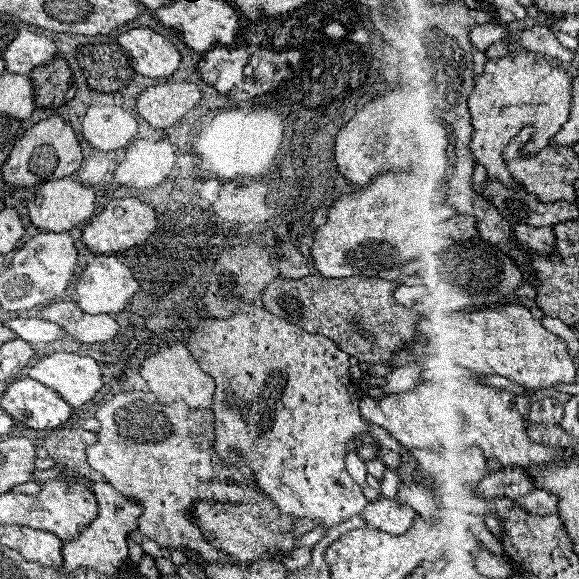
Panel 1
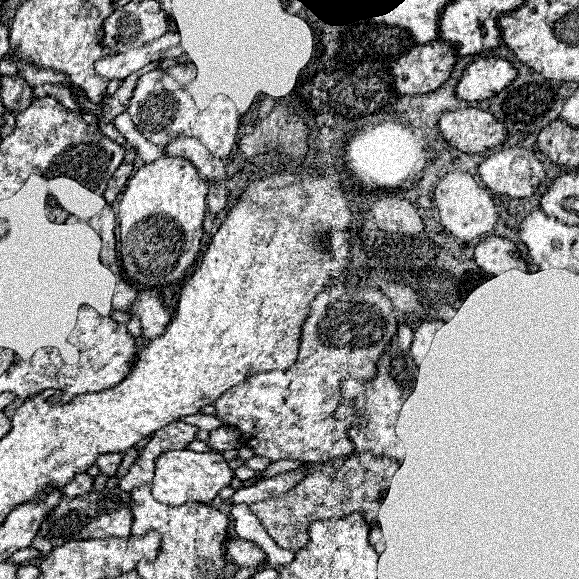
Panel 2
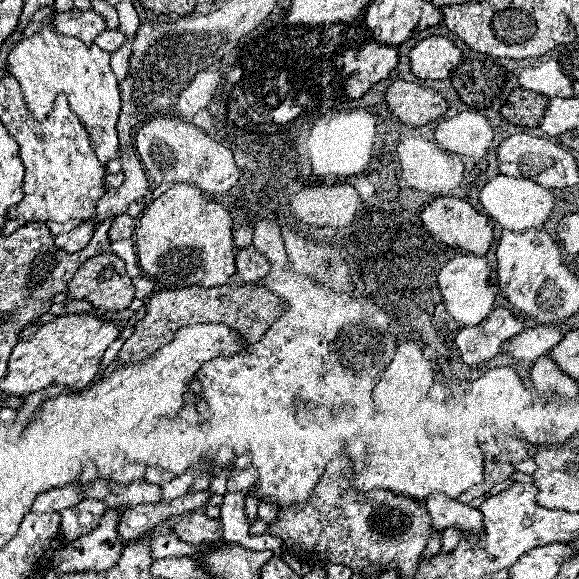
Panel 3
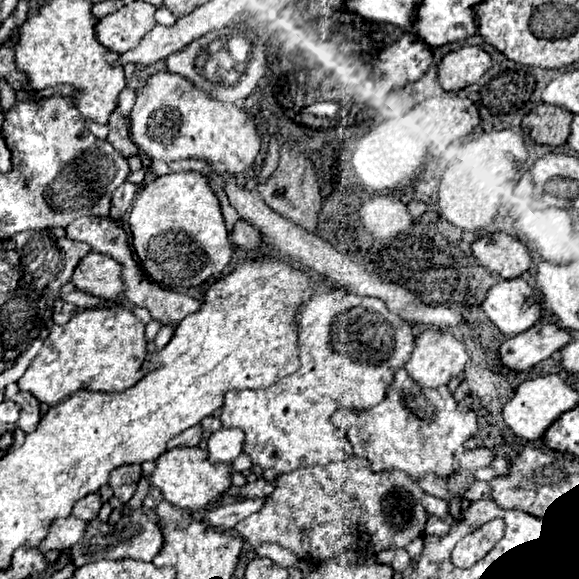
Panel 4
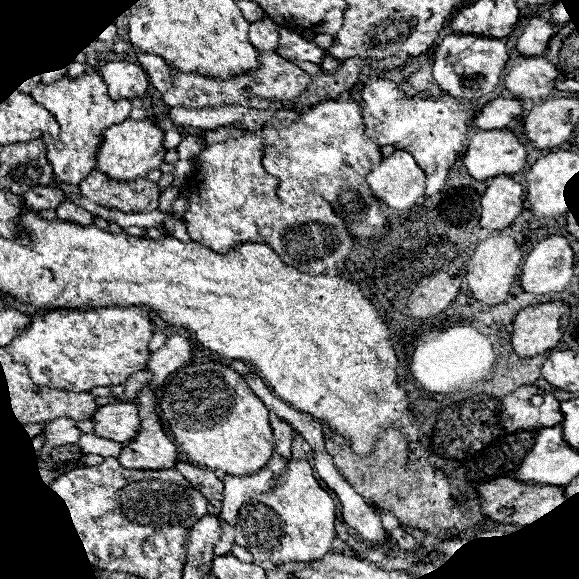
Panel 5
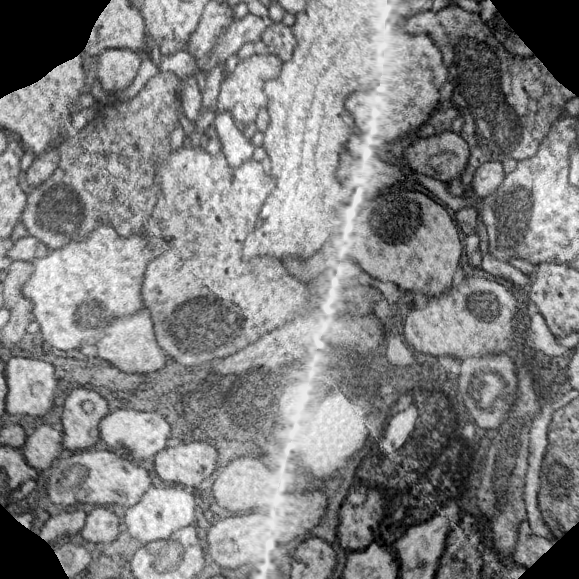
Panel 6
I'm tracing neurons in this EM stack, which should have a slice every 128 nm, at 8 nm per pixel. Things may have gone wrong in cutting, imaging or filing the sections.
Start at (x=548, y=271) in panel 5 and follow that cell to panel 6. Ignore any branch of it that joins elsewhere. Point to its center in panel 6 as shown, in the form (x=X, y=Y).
(x=230, y=543)

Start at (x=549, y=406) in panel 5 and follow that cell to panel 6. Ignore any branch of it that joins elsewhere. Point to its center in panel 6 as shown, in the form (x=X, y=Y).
(x=359, y=515)

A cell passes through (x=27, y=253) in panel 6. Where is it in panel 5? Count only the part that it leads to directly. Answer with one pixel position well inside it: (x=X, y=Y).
(x=292, y=46)

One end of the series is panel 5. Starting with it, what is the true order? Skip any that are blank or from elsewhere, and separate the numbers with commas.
5, 2, 4, 6, 3, 1

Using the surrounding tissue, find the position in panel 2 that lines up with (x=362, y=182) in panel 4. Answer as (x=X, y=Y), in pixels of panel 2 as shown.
(x=350, y=175)

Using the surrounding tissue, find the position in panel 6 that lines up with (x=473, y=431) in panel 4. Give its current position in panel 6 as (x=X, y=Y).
(x=47, y=331)

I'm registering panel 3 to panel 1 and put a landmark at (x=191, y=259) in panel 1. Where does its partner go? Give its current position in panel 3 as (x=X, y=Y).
(x=374, y=258)

